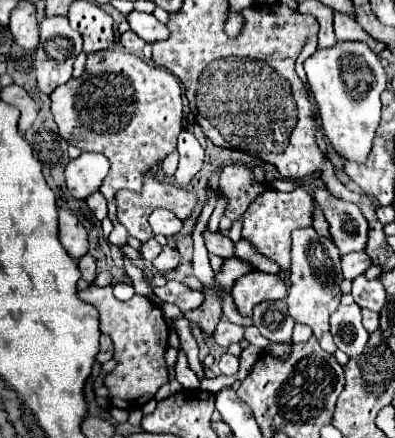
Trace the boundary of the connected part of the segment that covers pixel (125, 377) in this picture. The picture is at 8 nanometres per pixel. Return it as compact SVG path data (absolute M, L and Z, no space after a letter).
M90 285L84 291L78 291L80 299L94 305L100 313L100 331L110 335L114 341L114 359L118 367L106 377L106 387L110 389L110 401L114 407L132 411L142 407L156 391L168 383L168 365L164 361L164 351L168 347L170 327L164 319L164 313L144 295L134 295L128 301L118 301L112 295L112 287Z

